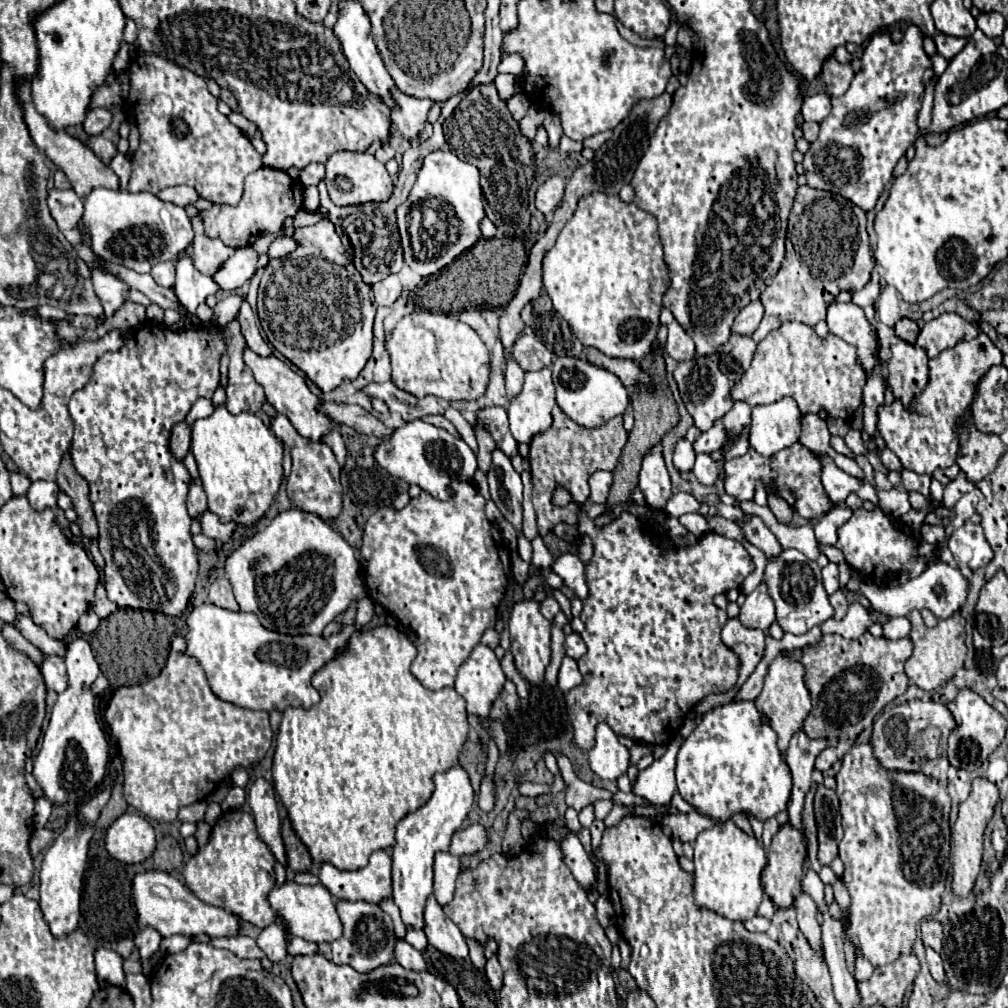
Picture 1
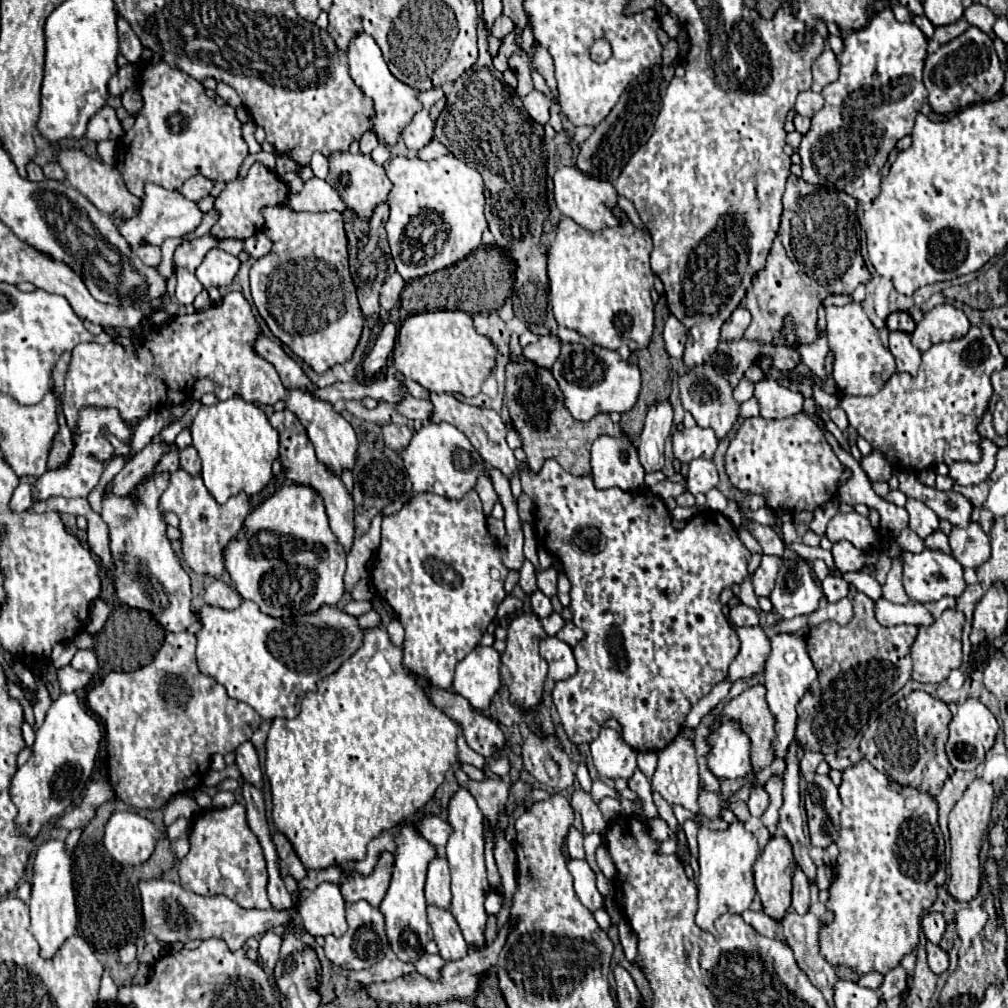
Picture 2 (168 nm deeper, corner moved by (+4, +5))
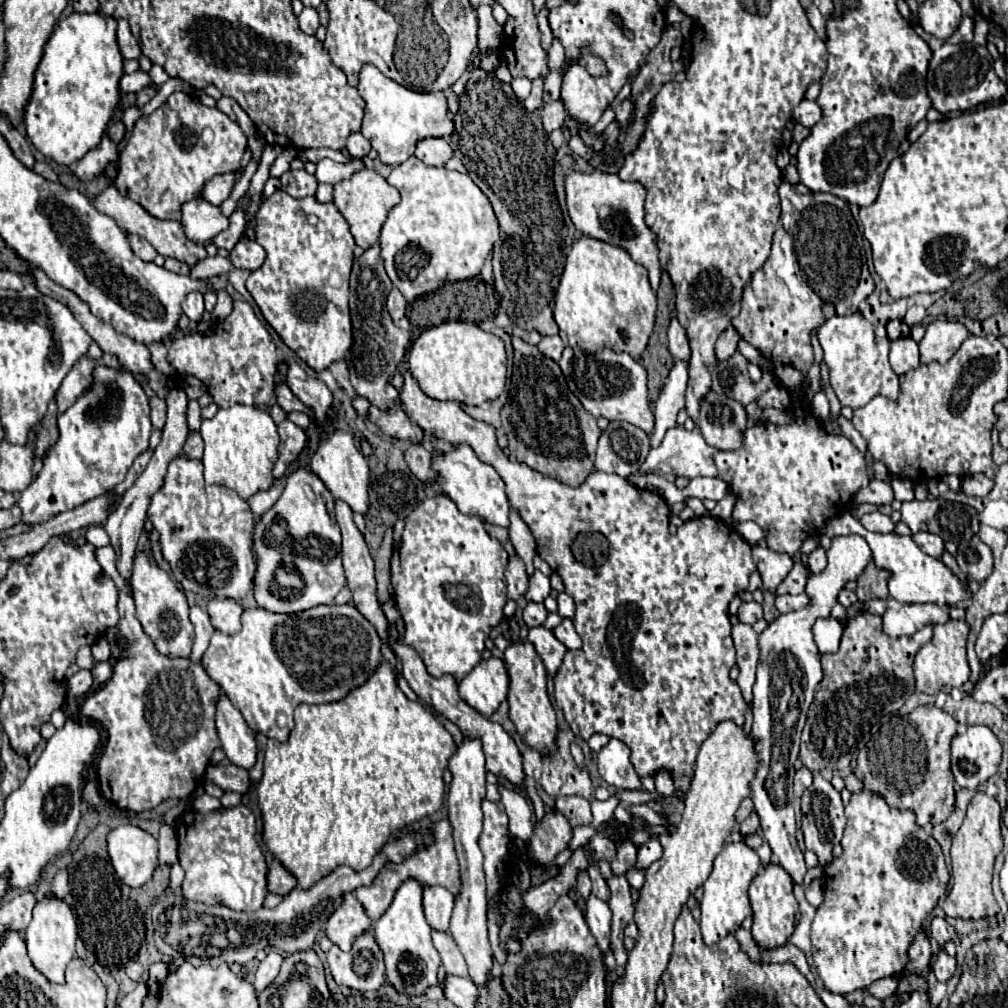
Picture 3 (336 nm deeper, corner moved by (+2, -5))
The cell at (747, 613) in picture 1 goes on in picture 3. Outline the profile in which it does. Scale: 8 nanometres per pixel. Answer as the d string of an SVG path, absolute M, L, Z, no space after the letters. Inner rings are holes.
M758 545L752 547L752 557L762 577L762 589L774 593L776 587L786 579L792 569L792 559L786 553L776 553L772 549L762 549Z

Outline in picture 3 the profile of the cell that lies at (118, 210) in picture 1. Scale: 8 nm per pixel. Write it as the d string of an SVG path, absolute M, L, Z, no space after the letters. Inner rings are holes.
M204 199L186 201L180 213L186 237L190 237L190 241L196 243L204 243L228 227L228 217L224 217L218 207L210 205Z

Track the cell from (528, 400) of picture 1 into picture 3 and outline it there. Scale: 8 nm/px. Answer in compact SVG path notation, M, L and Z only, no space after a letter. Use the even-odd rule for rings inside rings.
M558 335L542 337L542 341L538 343L538 351L540 351L544 357L550 357L552 361L558 361L558 359L562 357L564 343L560 341L560 337L558 337Z

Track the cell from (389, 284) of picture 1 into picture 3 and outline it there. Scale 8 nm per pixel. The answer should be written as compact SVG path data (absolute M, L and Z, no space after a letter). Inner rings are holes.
M396 287L390 291L386 307L388 307L388 313L390 313L392 321L398 321L398 319L404 317L404 311L406 311L406 299L404 299L404 295L402 295Z

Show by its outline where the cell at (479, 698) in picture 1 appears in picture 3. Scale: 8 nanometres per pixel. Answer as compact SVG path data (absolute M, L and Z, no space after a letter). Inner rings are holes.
M502 659L480 661L458 685L460 697L484 717L490 717L508 693L508 673Z

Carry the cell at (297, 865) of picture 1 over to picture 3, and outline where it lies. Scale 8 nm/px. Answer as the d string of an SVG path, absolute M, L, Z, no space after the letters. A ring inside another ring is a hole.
M274 859L268 867L268 891L278 895L288 895L294 887L296 887L296 877L278 859Z

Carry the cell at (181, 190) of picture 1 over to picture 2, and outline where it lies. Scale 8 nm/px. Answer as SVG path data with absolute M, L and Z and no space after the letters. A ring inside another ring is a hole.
M196 175L192 179L188 179L184 183L184 187L180 189L180 193L192 201L200 201L202 197L206 197L210 193L210 189L214 187L214 181L212 179L206 179L202 175Z

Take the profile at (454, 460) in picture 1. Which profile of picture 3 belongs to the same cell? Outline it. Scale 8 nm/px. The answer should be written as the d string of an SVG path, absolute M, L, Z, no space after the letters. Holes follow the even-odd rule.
M456 445L452 451L432 455L434 477L424 483L424 489L434 495L450 497L464 515L478 515L484 521L490 521L500 527L508 527L508 497L504 493L504 481L500 475L486 463L482 463L468 445Z

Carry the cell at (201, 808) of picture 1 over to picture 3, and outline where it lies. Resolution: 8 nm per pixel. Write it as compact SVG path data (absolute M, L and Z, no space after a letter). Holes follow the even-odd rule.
M162 825L160 827L160 835L158 835L158 861L164 865L172 865L178 861L178 839L176 839L176 831L170 825Z

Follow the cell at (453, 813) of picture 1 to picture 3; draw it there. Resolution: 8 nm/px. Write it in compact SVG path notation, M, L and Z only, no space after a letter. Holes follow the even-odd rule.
M406 879L396 891L392 905L374 923L374 935L386 961L386 979L392 983L394 989L408 995L422 995L426 987L438 985L436 971L440 965L440 955L432 943L430 931L432 927L428 925L422 909L422 885L416 879ZM408 973L416 977L412 983L406 981Z

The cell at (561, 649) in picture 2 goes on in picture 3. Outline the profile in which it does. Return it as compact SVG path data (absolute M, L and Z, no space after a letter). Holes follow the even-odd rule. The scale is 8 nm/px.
M534 627L534 629L530 629L528 641L536 647L538 655L542 657L542 661L544 661L544 665L546 665L546 669L548 669L548 673L554 675L554 673L560 669L562 657L566 655L568 649L554 637L552 631L548 631L548 629L544 629L544 627Z

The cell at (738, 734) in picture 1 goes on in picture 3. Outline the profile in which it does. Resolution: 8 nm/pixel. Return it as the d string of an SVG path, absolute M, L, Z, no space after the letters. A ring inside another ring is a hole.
M752 811L750 817L740 825L740 833L756 833L760 829L760 821L758 821L758 813Z

